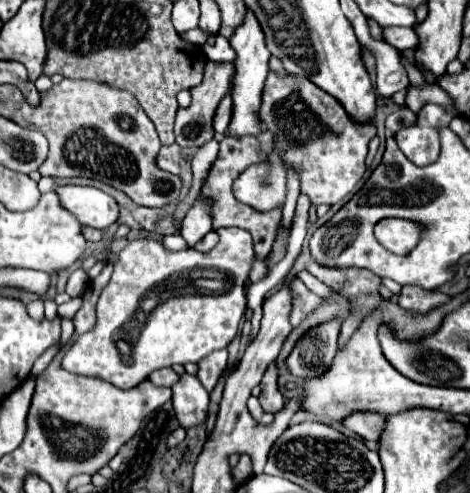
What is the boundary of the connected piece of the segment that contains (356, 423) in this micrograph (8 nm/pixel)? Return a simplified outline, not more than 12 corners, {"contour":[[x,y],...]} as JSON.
{"contour":[[355,413],[343,423],[363,439],[377,441],[383,415]]}

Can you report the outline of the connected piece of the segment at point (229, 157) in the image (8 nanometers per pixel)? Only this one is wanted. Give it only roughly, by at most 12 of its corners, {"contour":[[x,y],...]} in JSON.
{"contour":[[255,135],[221,141],[203,187],[213,229],[251,233],[265,257],[281,209],[257,211],[239,203],[231,185],[243,169],[267,161]]}

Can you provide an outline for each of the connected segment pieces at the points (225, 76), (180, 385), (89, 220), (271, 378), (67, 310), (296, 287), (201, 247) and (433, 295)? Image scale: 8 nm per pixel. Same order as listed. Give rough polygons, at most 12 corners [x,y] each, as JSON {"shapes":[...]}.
{"shapes":[[[207,60],[193,101],[177,111],[183,147],[213,139],[213,115],[231,91],[235,65]],[[181,375],[173,407],[183,429],[207,417],[209,393],[195,375]],[[57,187],[61,205],[81,223],[107,229],[117,201],[95,187]],[[277,363],[263,375],[261,401],[269,413],[285,403],[277,385]],[[71,299],[59,305],[61,317],[75,317],[81,307],[81,299]],[[298,278],[291,281],[293,313],[291,325],[323,305]],[[215,231],[203,237],[195,245],[197,251],[211,251],[219,241]],[[405,287],[399,307],[425,315],[451,295]]]}

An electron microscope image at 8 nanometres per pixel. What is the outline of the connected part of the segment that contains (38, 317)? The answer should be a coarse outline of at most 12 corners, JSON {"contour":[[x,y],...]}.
{"contour":[[44,300],[28,304],[29,315],[36,321],[44,319]]}

